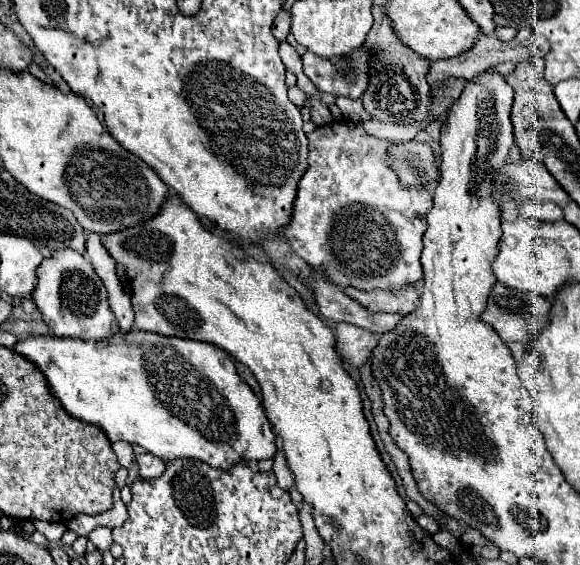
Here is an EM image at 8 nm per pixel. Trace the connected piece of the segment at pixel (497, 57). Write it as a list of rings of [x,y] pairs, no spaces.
[[[533,33],[525,43],[519,43],[515,39],[511,41],[501,41],[497,35],[483,35],[481,39],[477,39],[477,43],[465,51],[463,55],[457,55],[457,57],[451,57],[451,59],[443,59],[443,61],[433,61],[431,63],[431,69],[429,69],[429,75],[427,75],[427,81],[429,83],[437,83],[437,81],[443,81],[447,77],[465,77],[465,79],[471,79],[475,75],[481,75],[485,73],[489,67],[497,65],[497,63],[503,63],[503,61],[513,61],[513,63],[519,63],[519,61],[533,61],[533,59],[543,59],[547,53],[549,53],[551,45],[545,37],[541,37],[539,33]]]

